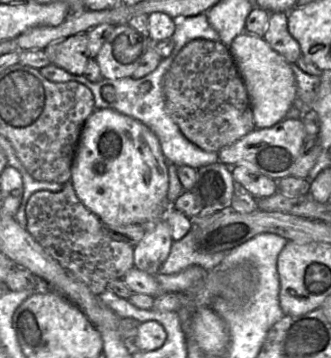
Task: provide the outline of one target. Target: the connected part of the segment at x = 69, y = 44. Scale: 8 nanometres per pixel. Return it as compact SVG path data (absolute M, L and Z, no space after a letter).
M87 33L60 39L44 49L52 65L74 75L84 75L89 61Z

